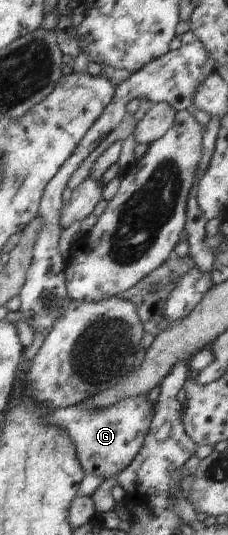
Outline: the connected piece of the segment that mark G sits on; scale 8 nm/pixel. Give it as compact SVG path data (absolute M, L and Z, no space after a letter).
M138 395L103 409L76 405L52 410L43 419L69 434L78 453L78 462L86 474L106 480L119 475L134 460L145 441L154 413L155 405L148 395Z

